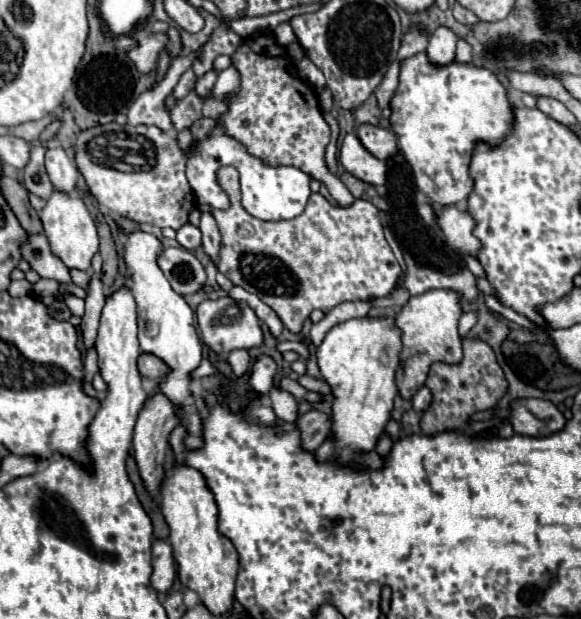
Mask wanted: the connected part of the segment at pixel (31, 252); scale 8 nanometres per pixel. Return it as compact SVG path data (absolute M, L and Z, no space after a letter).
M27 234L27 238L21 242L21 258L29 262L29 266L41 278L53 278L57 282L71 282L69 270L63 266L59 258L53 256L53 252L49 250L49 242L43 234Z

